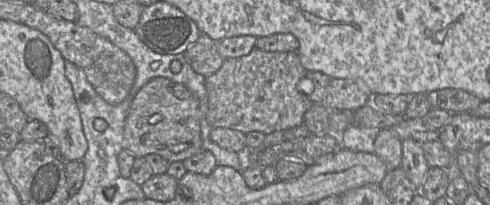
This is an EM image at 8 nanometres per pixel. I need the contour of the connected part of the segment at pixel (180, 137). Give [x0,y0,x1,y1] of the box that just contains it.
[122,77,203,162]

